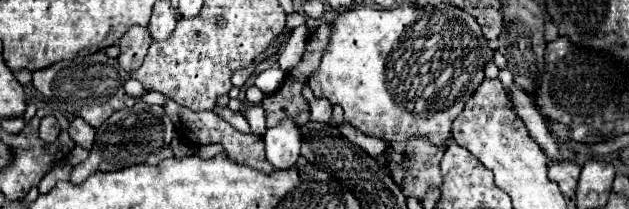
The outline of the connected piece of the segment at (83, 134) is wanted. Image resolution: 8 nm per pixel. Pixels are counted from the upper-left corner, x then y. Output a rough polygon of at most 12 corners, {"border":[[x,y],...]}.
{"border":[[74,117],[68,131],[84,149],[94,143],[94,129]]}

